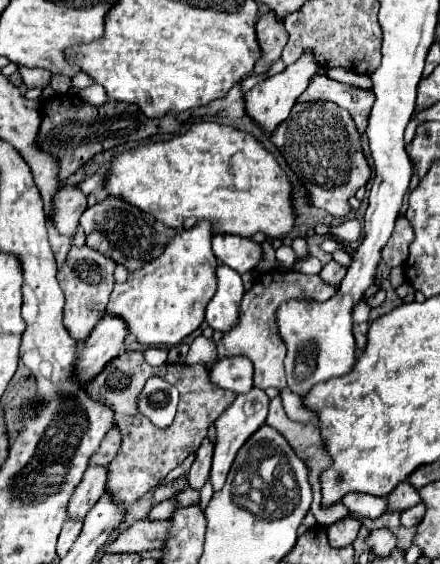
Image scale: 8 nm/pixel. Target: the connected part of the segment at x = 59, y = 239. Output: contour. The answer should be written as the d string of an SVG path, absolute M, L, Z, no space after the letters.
M47 218L47 228L49 228L49 242L51 242L51 250L55 254L55 260L57 260L57 266L61 266L65 262L65 256L71 248L71 238L67 236L61 236L55 226L51 224L51 220Z

